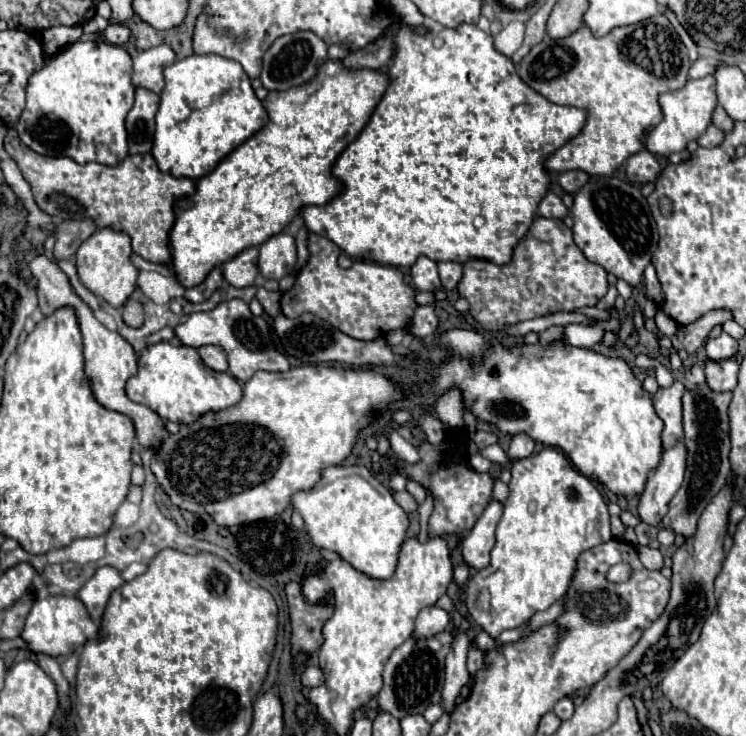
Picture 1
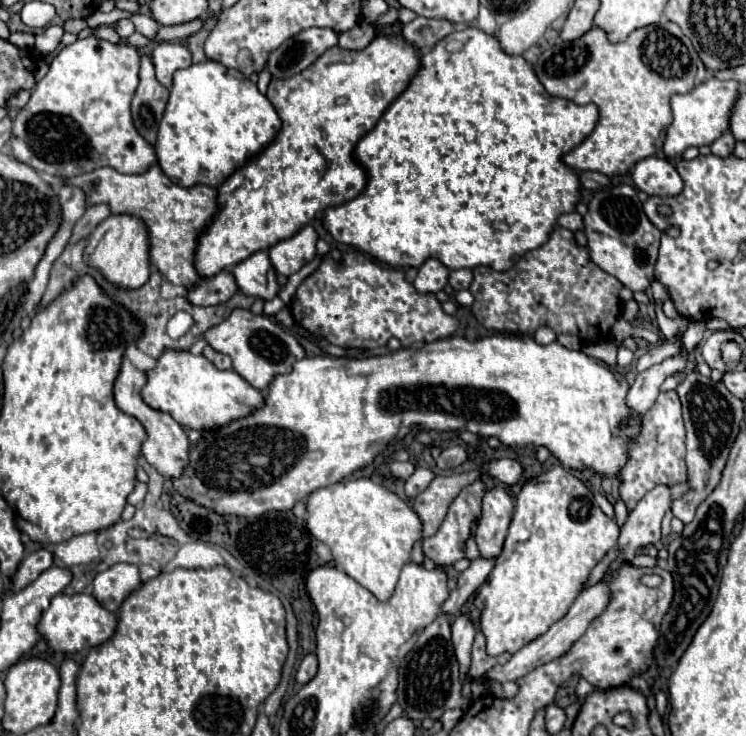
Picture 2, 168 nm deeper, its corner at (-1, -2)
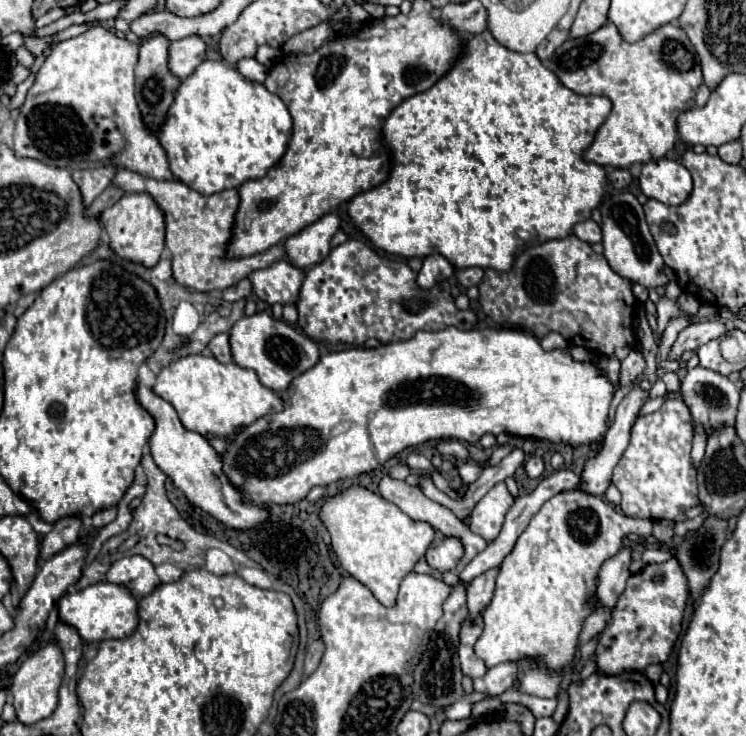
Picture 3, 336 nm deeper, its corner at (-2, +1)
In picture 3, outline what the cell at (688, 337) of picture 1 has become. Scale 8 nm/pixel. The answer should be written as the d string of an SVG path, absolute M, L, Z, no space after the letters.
M634 350L630 352L624 360L622 360L622 366L620 366L620 380L618 384L620 386L630 386L644 370L646 362L644 362L644 354L640 350Z

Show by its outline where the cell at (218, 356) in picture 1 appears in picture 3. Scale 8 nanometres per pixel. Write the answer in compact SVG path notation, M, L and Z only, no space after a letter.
M226 332L214 336L214 338L210 340L208 348L210 348L210 352L214 354L216 360L220 360L220 362L224 362L224 364L232 362L232 354L230 354L230 338L228 338Z

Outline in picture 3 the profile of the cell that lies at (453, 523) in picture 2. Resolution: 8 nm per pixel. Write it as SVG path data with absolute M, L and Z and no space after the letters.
M444 538L426 552L426 562L440 572L450 572L458 566L462 556L464 556L462 542L458 538Z

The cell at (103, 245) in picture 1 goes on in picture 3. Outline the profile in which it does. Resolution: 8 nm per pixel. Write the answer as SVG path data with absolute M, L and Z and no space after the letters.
M146 192L124 194L114 206L106 208L106 212L100 214L100 220L104 224L104 230L110 236L110 246L118 256L132 260L132 262L140 262L148 268L158 264L160 254L164 250L166 220L158 204L154 204L152 196L146 196Z

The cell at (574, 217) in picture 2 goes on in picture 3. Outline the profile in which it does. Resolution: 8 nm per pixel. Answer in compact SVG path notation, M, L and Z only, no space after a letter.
M586 220L586 222L576 224L576 226L574 226L574 234L576 234L580 240L586 240L588 244L602 242L602 230L600 230L600 226L598 226L594 220Z

